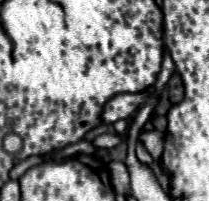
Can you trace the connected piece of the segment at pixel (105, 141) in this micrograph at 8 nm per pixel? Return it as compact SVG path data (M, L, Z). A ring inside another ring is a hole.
M104 133L94 141L92 141L92 145L94 145L97 148L113 148L117 146L122 141L122 136L119 134L112 134L112 133Z

